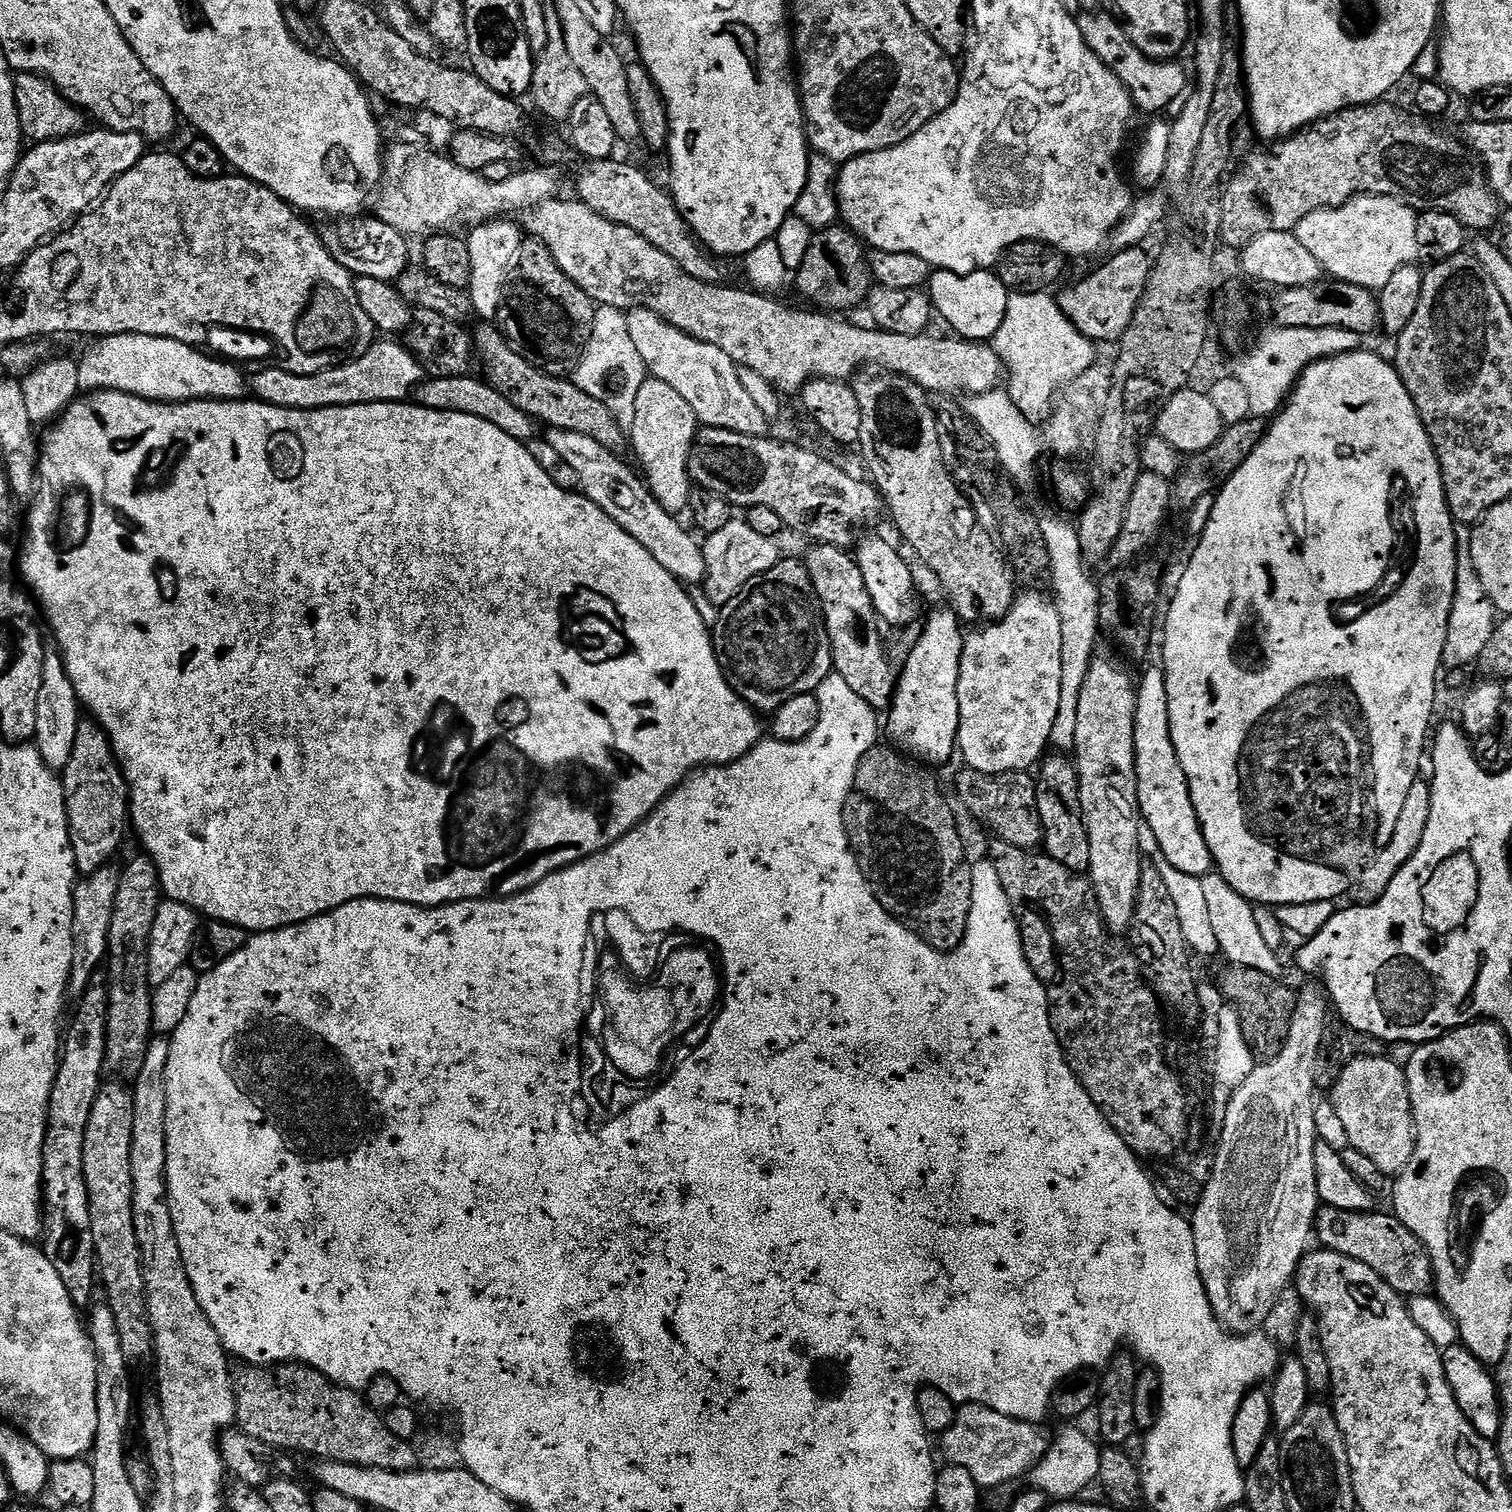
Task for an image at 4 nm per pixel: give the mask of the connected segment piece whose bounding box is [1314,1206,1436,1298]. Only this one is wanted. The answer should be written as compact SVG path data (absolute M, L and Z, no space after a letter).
M1321 1207L1316 1214L1315 1239L1320 1239L1321 1249L1354 1258L1362 1262L1362 1266L1370 1266L1370 1270L1374 1270L1374 1274L1378 1274L1378 1278L1382 1278L1382 1282L1390 1285L1399 1296L1429 1295L1436 1283L1430 1254L1425 1250L1424 1243L1399 1218L1385 1212L1351 1212Z

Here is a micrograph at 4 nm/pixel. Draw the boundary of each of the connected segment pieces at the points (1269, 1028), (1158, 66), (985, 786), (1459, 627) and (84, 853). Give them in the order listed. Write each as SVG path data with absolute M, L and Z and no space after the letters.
M1235 966L1226 967L1220 976L1220 992L1236 1004L1234 1015L1240 1019L1242 1034L1252 1051L1260 1058L1277 1056L1288 1037L1290 1022L1294 1018L1297 993L1291 992L1283 979L1276 979L1270 974L1259 970L1246 969Z
M1100 10L1094 12L1084 12L1077 17L1077 24L1082 36L1086 39L1086 44L1090 47L1090 50L1097 54L1098 58L1104 65L1106 65L1115 76L1127 86L1127 90L1131 95L1132 100L1137 106L1137 109L1141 112L1156 112L1152 114L1160 114L1160 112L1166 109L1170 104L1175 105L1187 91L1188 81L1186 82L1186 72L1179 65L1179 61L1158 61L1150 60L1148 56L1143 55L1140 50L1132 41L1130 41L1129 36L1126 34L1124 28L1121 26L1120 22L1116 20L1111 13L1103 12Z
M965 767L963 771L956 776L956 796L964 803L965 810L974 819L981 820L993 832L991 835L995 839L1025 850L1039 849L1044 831L1042 818L1038 814L1036 780L1028 772L982 774L969 767Z
M1460 534L1456 538L1456 593L1450 622L1446 626L1446 646L1442 646L1442 665L1447 670L1471 669L1479 661L1482 650L1486 650L1486 642L1490 642L1490 634L1494 634L1498 623L1496 602L1490 598L1489 588L1482 586L1482 578L1478 578L1478 570L1470 554L1471 541L1472 537L1468 534Z
M81 720L74 740L70 762L62 770L67 798L67 828L70 830L71 849L77 873L85 876L111 863L124 832L128 830L130 801L128 784L119 760L104 729L93 720Z

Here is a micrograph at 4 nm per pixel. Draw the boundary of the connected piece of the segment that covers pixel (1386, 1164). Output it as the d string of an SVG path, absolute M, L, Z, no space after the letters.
M1360 1056L1354 1062L1342 1070L1338 1082L1330 1090L1330 1102L1342 1121L1342 1127L1346 1130L1346 1138L1350 1147L1361 1151L1376 1165L1378 1172L1395 1177L1410 1162L1416 1145L1416 1127L1412 1117L1410 1106L1410 1090L1408 1089L1408 1073L1400 1068L1394 1061L1383 1056Z

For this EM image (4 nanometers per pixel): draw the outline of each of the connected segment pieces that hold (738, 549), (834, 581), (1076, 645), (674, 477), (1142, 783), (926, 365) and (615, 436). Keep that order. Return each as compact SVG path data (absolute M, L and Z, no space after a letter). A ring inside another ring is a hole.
M733 518L722 530L711 533L703 541L706 558L706 576L703 582L704 593L712 606L722 606L730 602L754 578L770 570L782 558L777 541L766 534L758 534L743 519Z
M816 544L809 548L812 549L808 557L803 557L802 563L820 599L824 625L830 634L835 675L843 678L850 685L850 690L862 698L862 702L877 710L887 710L892 707L892 700L896 696L898 668L892 665L884 649L874 602L870 602L870 594L866 591L866 582L855 555L829 544Z
M1060 516L1041 519L1040 524L1050 554L1050 588L1062 618L1062 702L1058 702L1058 718L1054 718L1051 747L1056 750L1072 750L1074 733L1078 727L1078 694L1082 694L1082 682L1086 682L1086 674L1098 652L1096 639L1102 633L1100 586L1095 579L1092 581L1088 573L1089 565L1080 545L1077 525Z
M645 379L644 385L638 390L638 398L634 398L634 422L630 429L630 448L636 451L636 460L640 463L639 471L642 479L648 485L653 498L674 517L679 517L680 512L689 511L688 500L692 497L694 485L688 473L688 459L692 443L698 431L698 421L694 410L690 410L690 402L677 394L675 390L666 386L661 380Z
M1163 667L1148 668L1138 676L1136 689L1136 713L1134 714L1134 750L1136 751L1136 781L1138 782L1138 802L1143 823L1152 831L1156 839L1155 847L1182 874L1203 877L1213 871L1210 846L1206 846L1204 831L1200 825L1198 814L1194 810L1192 795L1188 789L1188 779L1182 770L1182 762L1178 762L1178 750L1174 750L1174 742L1170 734L1170 710L1166 698L1166 674Z
M553 198L542 202L537 208L527 209L522 216L522 228L529 237L541 240L550 250L550 254L554 258L554 262L558 262L560 269L570 277L576 285L590 299L593 304L606 308L618 308L621 310L631 310L635 308L645 308L658 314L658 318L662 318L670 326L674 326L678 330L682 330L686 334L690 334L694 338L698 338L702 342L706 342L710 346L718 346L718 350L722 350L722 354L734 361L740 368L749 368L754 370L754 374L762 374L762 378L766 378L766 382L770 382L772 387L781 394L799 393L801 388L805 388L812 380L843 380L851 381L852 375L859 370L863 364L873 364L873 369L879 370L884 374L893 376L905 376L910 378L910 382L914 382L925 392L938 391L949 394L959 394L964 392L968 396L977 396L983 392L995 392L1001 387L1002 377L1005 375L1004 364L998 358L998 354L993 350L991 343L977 342L974 340L966 340L963 338L951 338L952 340L943 340L940 336L932 336L933 334L925 334L922 336L911 336L910 334L894 334L893 332L882 332L875 326L867 326L863 328L860 324L851 324L848 318L841 318L836 314L829 314L823 310L807 310L803 312L800 308L791 308L788 304L783 304L780 300L774 300L771 295L763 295L761 293L743 288L724 288L720 284L707 284L698 278L690 278L690 274L686 274L686 270L682 270L682 266L678 266L678 262L674 262L674 258L670 258L667 254L662 254L662 250L658 250L658 246L650 246L650 242L646 242L646 238L642 238L642 234L634 234L634 230L630 230L626 226L618 226L614 222L610 222L606 218L602 218L598 214L594 214L594 210L590 210L590 206L580 203L579 199L571 198L572 200L560 200L561 198Z
M480 322L477 325L477 328L474 328L475 351L478 353L479 359L481 356L488 363L487 382L494 390L498 390L498 394L502 394L502 398L514 402L514 406L518 406L518 410L522 410L548 428L570 430L574 434L586 434L586 438L594 438L594 442L602 442L602 446L606 446L615 453L621 451L620 447L623 444L625 447L626 429L614 418L614 414L610 414L610 410L606 410L606 406L602 402L598 402L598 398L590 398L590 394L586 394L586 390L579 388L575 379L551 376L538 370L538 366L526 362L526 358L522 358L522 354L518 354L512 349L511 344L495 323Z

